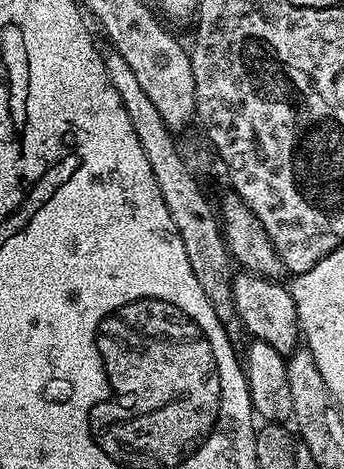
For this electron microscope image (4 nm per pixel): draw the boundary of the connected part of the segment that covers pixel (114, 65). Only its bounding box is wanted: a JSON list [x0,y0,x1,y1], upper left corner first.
[102,50,244,338]

